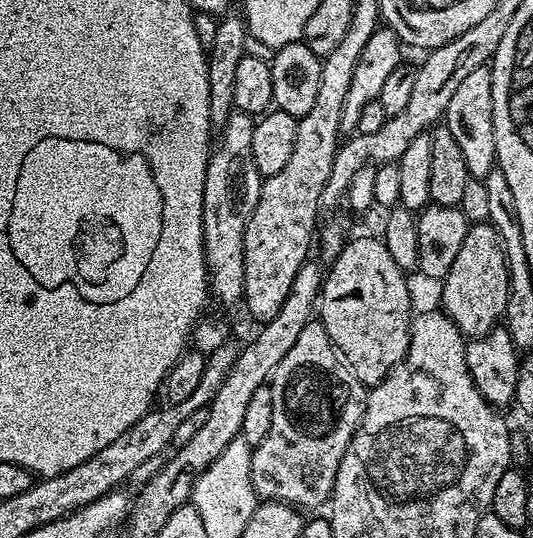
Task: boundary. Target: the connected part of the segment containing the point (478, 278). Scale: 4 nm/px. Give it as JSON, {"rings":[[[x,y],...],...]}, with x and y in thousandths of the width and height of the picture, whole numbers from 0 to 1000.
{"rings":[[[914,414],[880,416],[874,444],[852,480],[852,496],[829,517],[833,539],[826,545],[831,580],[859,608],[872,628],[902,626],[932,610],[946,587],[953,554],[953,498],[934,429]]]}

